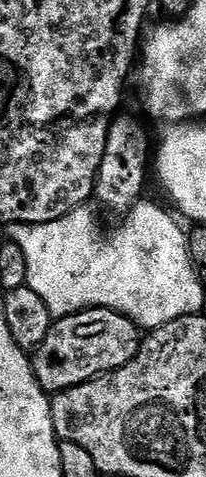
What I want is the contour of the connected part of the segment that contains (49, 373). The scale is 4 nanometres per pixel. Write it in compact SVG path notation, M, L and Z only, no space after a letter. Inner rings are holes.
M81 310L52 321L45 340L30 355L37 384L48 396L100 378L111 370L121 368L137 356L141 341L141 327L124 314L112 310Z

